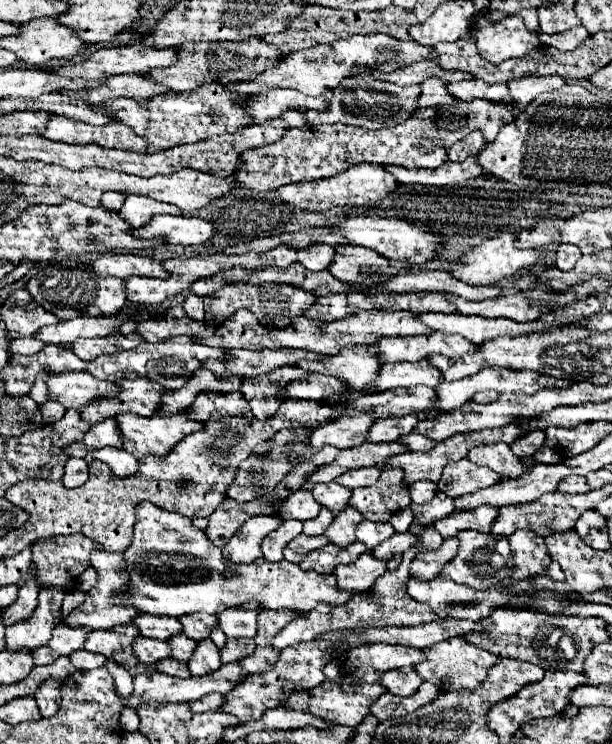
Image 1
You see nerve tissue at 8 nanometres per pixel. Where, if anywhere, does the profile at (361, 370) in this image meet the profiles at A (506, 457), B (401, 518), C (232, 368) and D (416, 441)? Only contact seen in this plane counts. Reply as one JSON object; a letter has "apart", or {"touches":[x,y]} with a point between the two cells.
{"A":"apart","B":"apart","C":{"touches":[310,359]},"D":"apart"}

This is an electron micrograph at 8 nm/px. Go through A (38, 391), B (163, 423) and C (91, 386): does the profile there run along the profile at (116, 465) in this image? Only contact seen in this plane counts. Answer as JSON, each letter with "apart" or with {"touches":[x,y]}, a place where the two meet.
{"A":"apart","B":{"touches":[130,454]},"C":"apart"}

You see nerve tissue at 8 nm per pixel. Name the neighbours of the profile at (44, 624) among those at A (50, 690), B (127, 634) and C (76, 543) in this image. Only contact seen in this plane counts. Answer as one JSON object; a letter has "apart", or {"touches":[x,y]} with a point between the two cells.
{"A":"apart","B":"apart","C":{"touches":[55,587]}}

